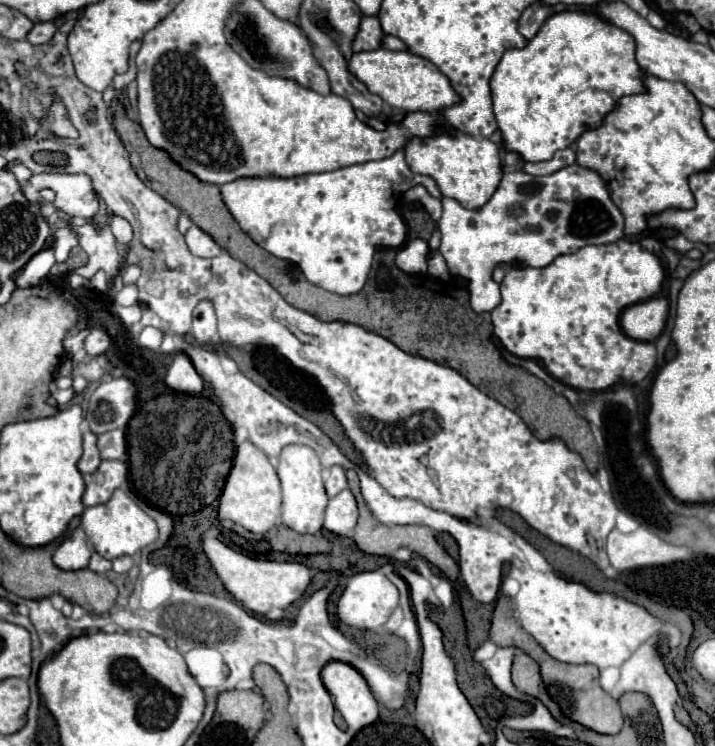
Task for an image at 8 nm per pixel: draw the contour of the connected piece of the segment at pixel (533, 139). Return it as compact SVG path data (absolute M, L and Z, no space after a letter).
M588 11L554 13L540 33L520 51L506 51L490 77L492 105L502 133L504 151L518 153L522 161L548 161L558 149L570 147L586 127L596 127L624 95L644 91L642 69L634 59L634 41L622 29L600 21Z

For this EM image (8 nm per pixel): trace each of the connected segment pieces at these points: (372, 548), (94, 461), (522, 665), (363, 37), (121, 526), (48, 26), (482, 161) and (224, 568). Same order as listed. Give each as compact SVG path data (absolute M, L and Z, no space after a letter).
M348 471L346 473L348 477L348 487L352 489L354 497L356 497L356 503L358 503L358 511L360 511L360 517L358 517L358 525L354 529L354 541L356 545L364 551L364 553L370 553L370 555L390 555L392 551L396 551L398 547L410 547L414 553L422 555L424 559L428 559L432 565L436 565L450 581L456 581L458 579L458 563L436 543L434 539L434 533L424 527L424 525L408 525L408 527L388 527L388 525L382 525L380 521L376 521L376 517L372 517L372 513L368 511L366 503L364 503L364 497L360 493L360 485L358 485L358 477L356 477L356 471Z
M86 431L84 433L84 453L78 461L78 471L82 475L86 473L94 473L100 465L100 455L98 455L98 447L96 447L96 435L92 431Z
M518 651L516 657L514 657L512 683L516 685L516 689L520 689L520 693L526 693L530 697L540 699L548 707L548 711L554 715L554 719L566 721L566 717L560 713L558 705L546 693L544 683L542 683L542 677L540 677L540 669L538 669L536 661L530 655L522 653L522 651Z
M362 15L360 21L360 29L352 41L352 49L354 51L372 51L380 47L380 39L382 39L382 29L380 29L380 21L378 17L366 17Z
M116 489L110 501L102 505L94 505L84 509L82 513L82 523L80 527L84 529L88 541L92 543L94 551L100 553L102 557L108 557L110 561L122 555L134 555L136 551L144 549L146 545L154 543L158 539L158 527L152 517L148 517L124 491Z
M34 23L34 27L28 33L28 41L32 41L32 45L40 45L40 43L48 43L52 39L56 31L54 23Z
M454 127L434 137L410 137L404 145L404 153L412 173L432 177L444 197L460 201L466 209L478 209L484 205L502 179L500 147L490 139L472 137Z
M208 535L204 537L202 545L204 545L204 553L206 553L208 561L214 563L214 571L220 577L220 581L224 583L226 591L236 601L240 601L244 605L244 609L258 613L258 615L266 615L268 609L272 609L272 607L286 609L288 605L292 605L294 601L298 601L304 595L304 591L312 579L310 569L302 563L258 561L258 559L232 551L222 541L218 541L216 537L208 537Z

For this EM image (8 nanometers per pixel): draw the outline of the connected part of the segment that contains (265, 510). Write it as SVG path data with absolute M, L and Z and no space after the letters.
M244 441L236 449L234 465L232 471L226 479L224 491L220 495L220 505L218 505L218 517L222 521L231 521L244 527L250 533L266 533L278 523L280 517L280 481L270 465L268 457L254 447L250 441Z

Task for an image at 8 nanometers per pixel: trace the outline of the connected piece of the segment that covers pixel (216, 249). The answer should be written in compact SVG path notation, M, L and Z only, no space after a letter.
M192 225L192 227L186 231L184 239L186 239L186 245L188 245L190 253L196 255L196 257L216 257L216 255L222 253L220 245L216 245L216 241L212 241L212 237L208 237L208 235L206 235L202 229L198 229L196 225Z

